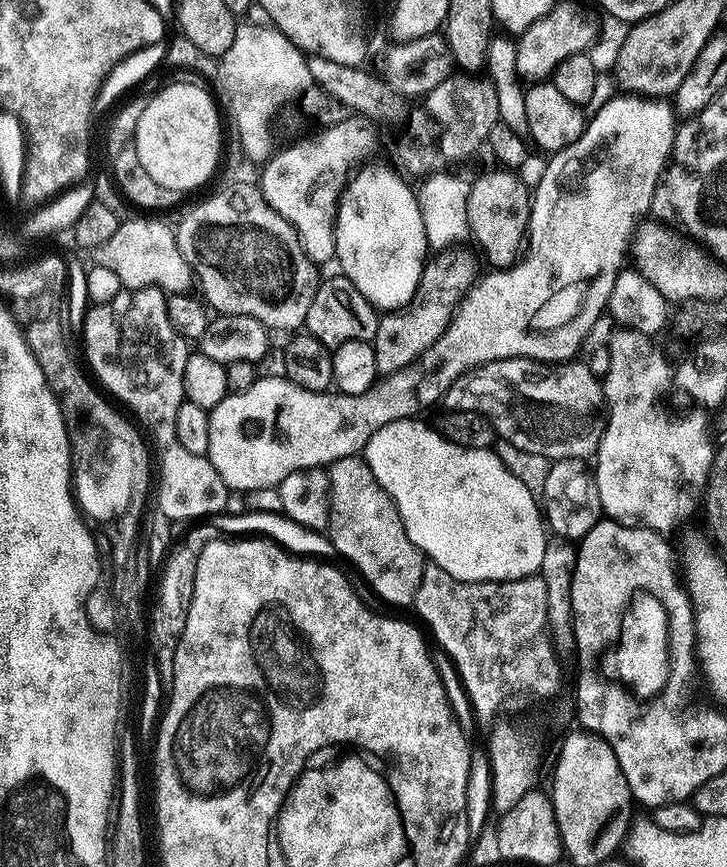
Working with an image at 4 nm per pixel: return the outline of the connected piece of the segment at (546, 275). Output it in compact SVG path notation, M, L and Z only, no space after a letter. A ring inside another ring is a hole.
M619 94L613 100L608 100L601 106L600 110L593 114L587 121L584 133L570 146L566 146L560 152L551 153L548 165L544 168L544 173L540 176L536 188L531 193L532 213L528 219L528 231L526 233L526 251L522 258L517 259L516 263L510 268L503 270L489 271L489 276L484 275L476 282L458 305L456 312L452 316L452 321L446 326L445 332L433 345L430 345L422 355L409 365L388 375L381 375L375 384L370 386L368 392L361 396L346 396L343 394L333 394L331 391L311 392L302 386L295 384L293 380L285 378L283 375L268 376L257 378L254 386L250 390L233 392L229 394L218 406L210 410L210 446L208 447L208 461L218 470L222 482L229 490L235 490L245 494L252 490L262 490L263 488L275 488L286 479L288 474L295 471L304 471L307 468L324 468L334 463L338 458L346 458L363 453L366 442L382 426L386 426L395 420L411 420L419 417L420 412L427 408L432 408L435 404L439 405L443 401L445 394L450 390L450 386L460 376L466 376L473 368L479 368L481 364L489 364L491 360L509 360L512 356L521 356L527 360L542 360L545 362L568 362L573 359L572 356L584 344L584 339L588 336L588 331L600 320L600 315L606 312L608 299L611 291L614 289L615 279L618 278L621 269L625 267L626 255L630 246L632 233L638 223L638 219L645 215L644 212L653 207L656 198L656 188L660 184L660 176L664 173L665 167L672 154L672 143L676 137L678 127L678 116L674 111L673 105L664 98L649 98L647 96L638 96L635 94Z

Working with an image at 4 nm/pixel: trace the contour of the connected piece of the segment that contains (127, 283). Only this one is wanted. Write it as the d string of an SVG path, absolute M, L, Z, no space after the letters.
M136 214L133 220L121 219L118 230L98 249L99 263L118 274L125 289L157 288L165 294L188 292L194 284L192 267L180 253L175 227L164 220L151 220L148 214Z

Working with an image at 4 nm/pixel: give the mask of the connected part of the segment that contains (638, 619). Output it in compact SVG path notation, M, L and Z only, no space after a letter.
M637 593L624 616L616 649L616 668L623 683L629 685L639 699L657 697L668 680L671 661L668 655L668 619L665 607L648 593Z

